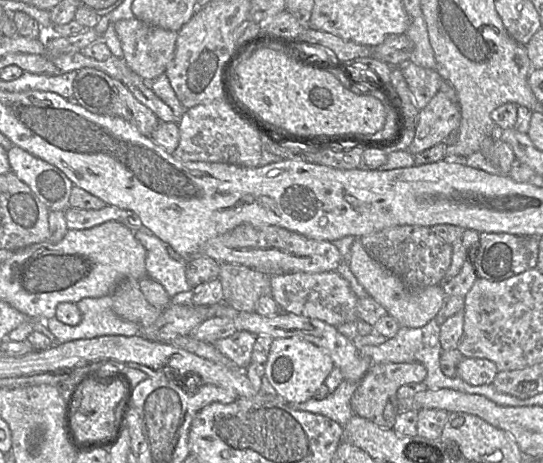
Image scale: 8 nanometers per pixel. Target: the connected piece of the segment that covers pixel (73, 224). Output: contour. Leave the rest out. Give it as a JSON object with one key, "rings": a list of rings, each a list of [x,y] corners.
{"rings":[[[109,205],[99,210],[69,208],[65,211],[65,219],[68,230],[90,229],[108,221],[120,222],[134,232],[141,230],[143,226],[137,215],[132,223],[127,221],[130,213],[133,212]]]}

